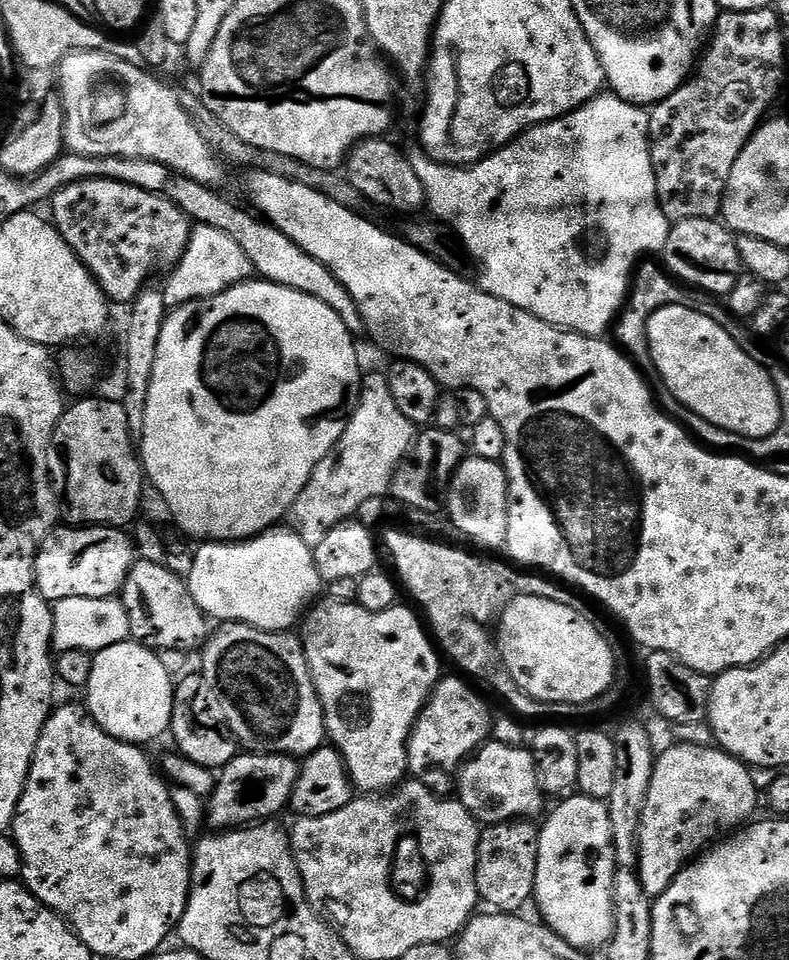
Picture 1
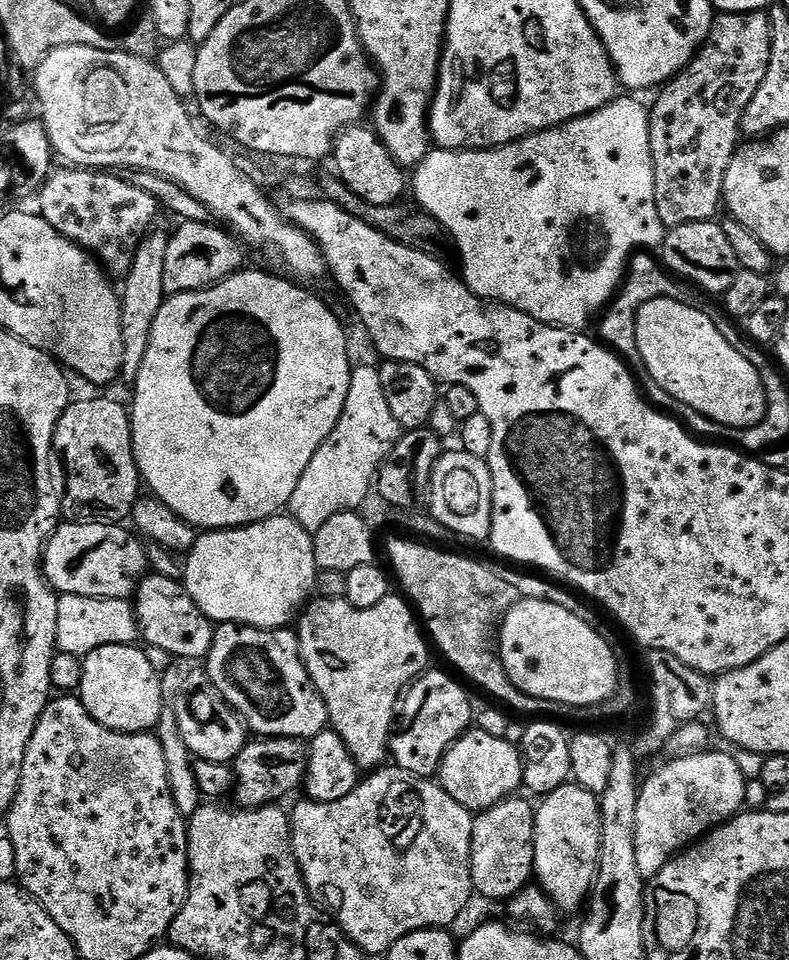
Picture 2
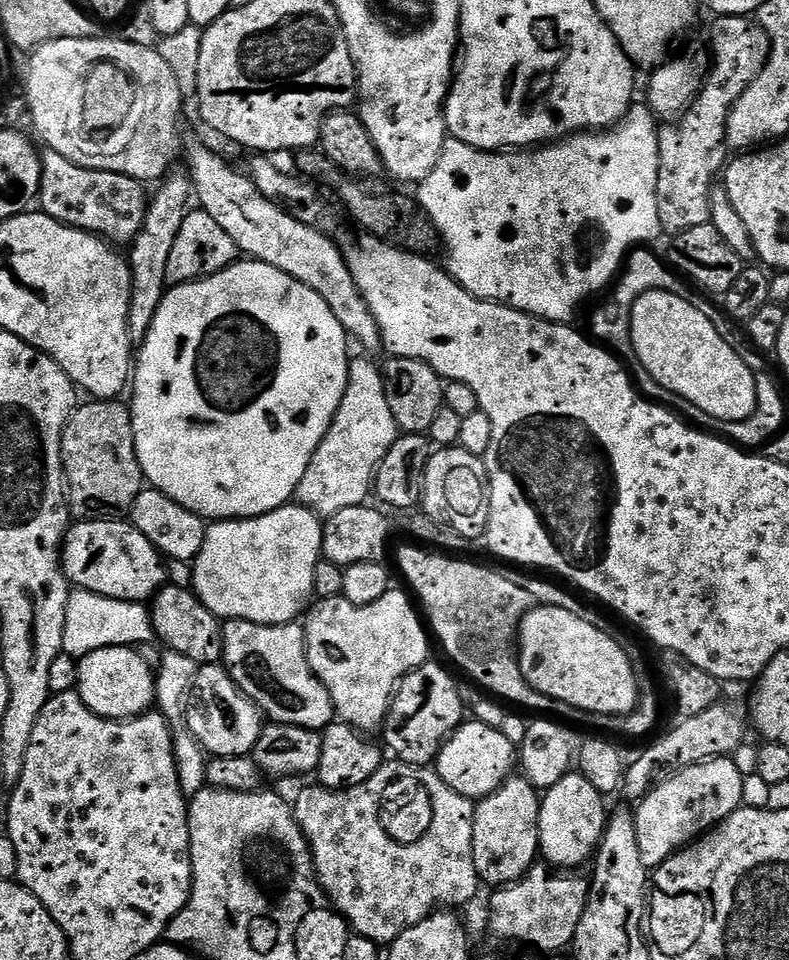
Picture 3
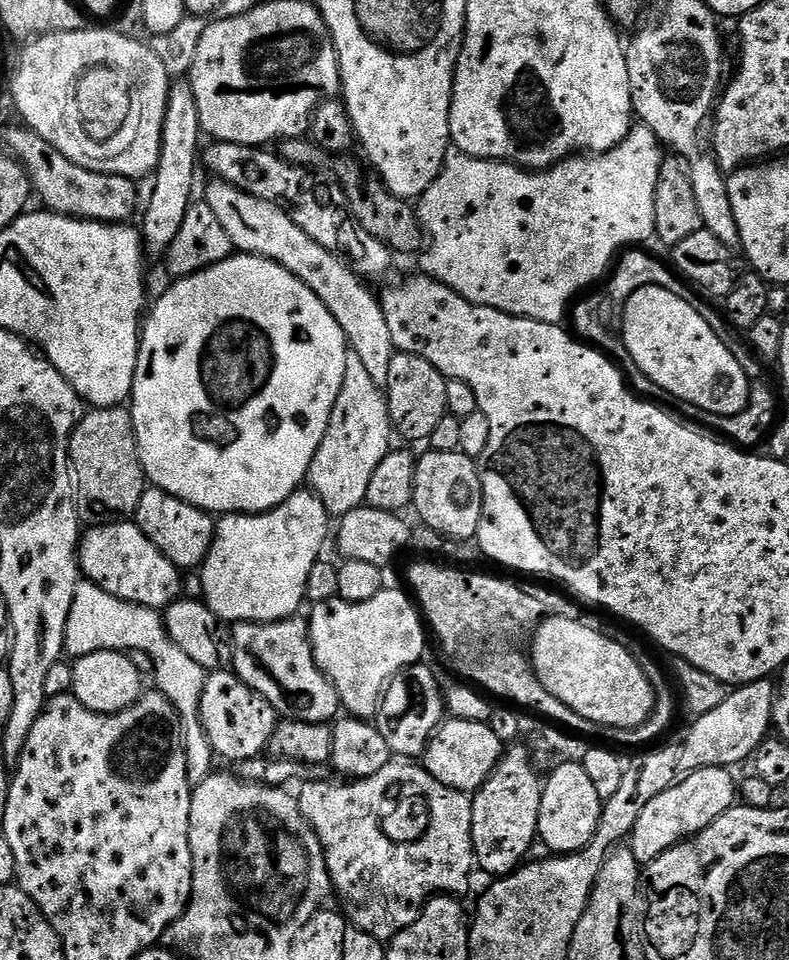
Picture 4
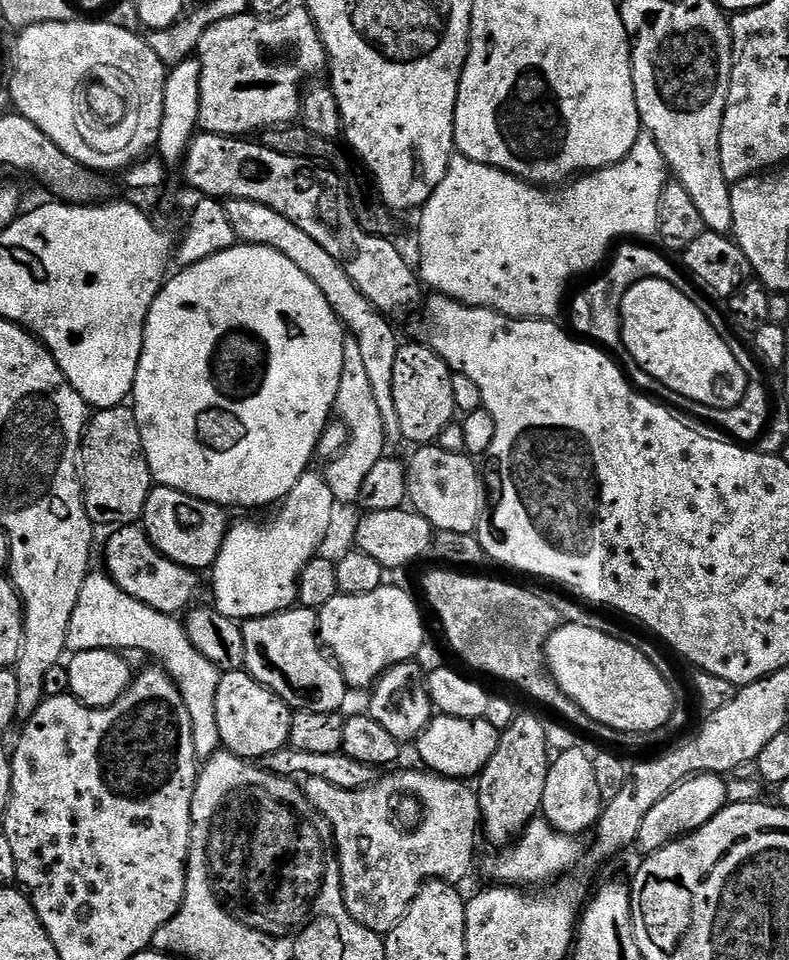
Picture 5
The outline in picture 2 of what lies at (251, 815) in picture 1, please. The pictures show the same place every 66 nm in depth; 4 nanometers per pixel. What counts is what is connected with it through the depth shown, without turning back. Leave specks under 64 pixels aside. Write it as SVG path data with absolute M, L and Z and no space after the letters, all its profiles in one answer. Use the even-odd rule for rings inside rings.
M266 736L249 739L234 761L236 787L234 789L235 803L242 808L266 808L280 802L283 796L291 794L295 788L301 787L304 772L308 769L308 744L298 738L285 736Z

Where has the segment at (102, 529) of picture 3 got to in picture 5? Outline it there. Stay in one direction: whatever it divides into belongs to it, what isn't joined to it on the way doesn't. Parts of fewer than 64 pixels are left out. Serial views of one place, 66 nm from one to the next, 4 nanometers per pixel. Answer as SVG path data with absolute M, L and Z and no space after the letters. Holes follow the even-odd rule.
M120 526L113 532L116 533L109 538L108 545L104 548L105 565L103 564L113 582L126 594L130 594L130 598L138 598L138 602L167 616L179 617L197 599L202 588L201 573L163 556L152 545L152 540L143 527Z

